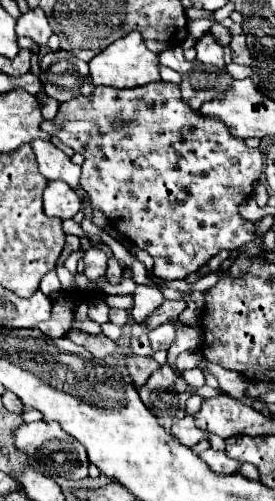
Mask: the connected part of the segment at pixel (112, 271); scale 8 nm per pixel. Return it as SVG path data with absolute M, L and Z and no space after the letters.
M109 258L109 266L107 266L107 282L111 282L111 284L119 284L121 282L121 276L123 276L123 268L121 268L121 264L117 262L117 258Z

